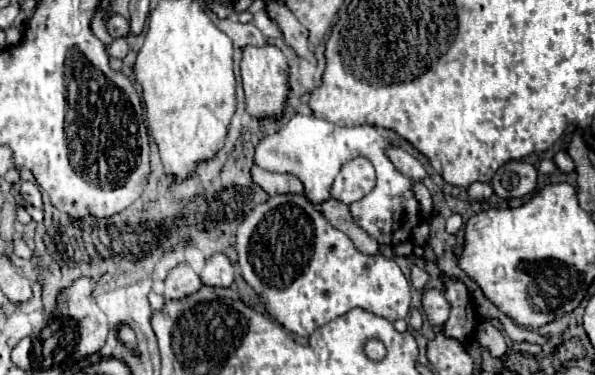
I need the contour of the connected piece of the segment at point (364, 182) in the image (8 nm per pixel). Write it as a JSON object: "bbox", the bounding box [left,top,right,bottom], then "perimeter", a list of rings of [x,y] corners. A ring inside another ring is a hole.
{"bbox":[332,158,376,204],"perimeter":[[[354,158],[344,164],[332,186],[332,198],[344,204],[352,204],[364,198],[376,184],[374,166],[366,158]]]}

